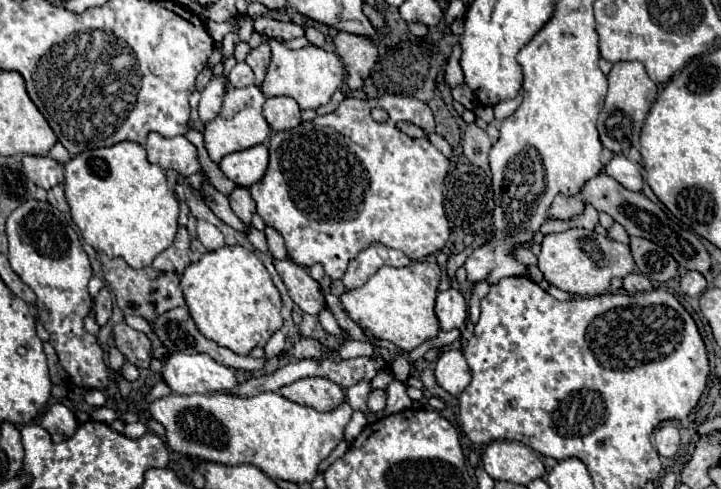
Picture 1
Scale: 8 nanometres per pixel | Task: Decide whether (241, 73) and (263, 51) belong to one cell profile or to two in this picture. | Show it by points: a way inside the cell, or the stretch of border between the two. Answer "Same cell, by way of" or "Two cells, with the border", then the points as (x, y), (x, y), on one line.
Two cells, with the border (245, 61), (252, 67), (252, 70), (254, 71), (255, 84)

